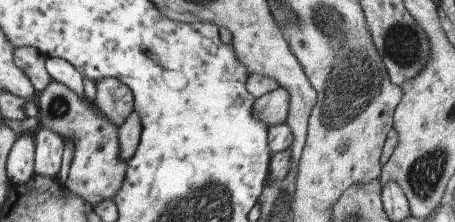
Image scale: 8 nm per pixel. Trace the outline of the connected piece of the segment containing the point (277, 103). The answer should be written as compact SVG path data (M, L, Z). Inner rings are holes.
M275 88L275 91L256 98L252 107L254 117L265 122L270 128L283 124L288 114L290 95L286 89Z

